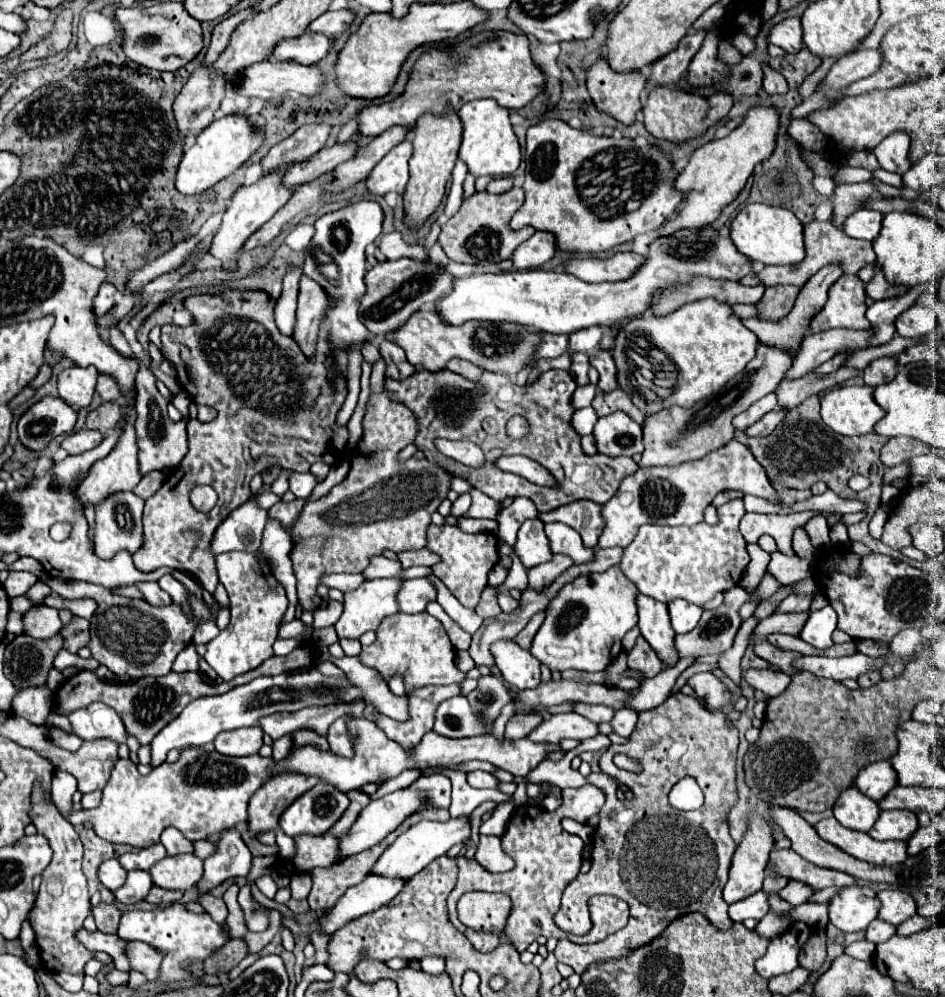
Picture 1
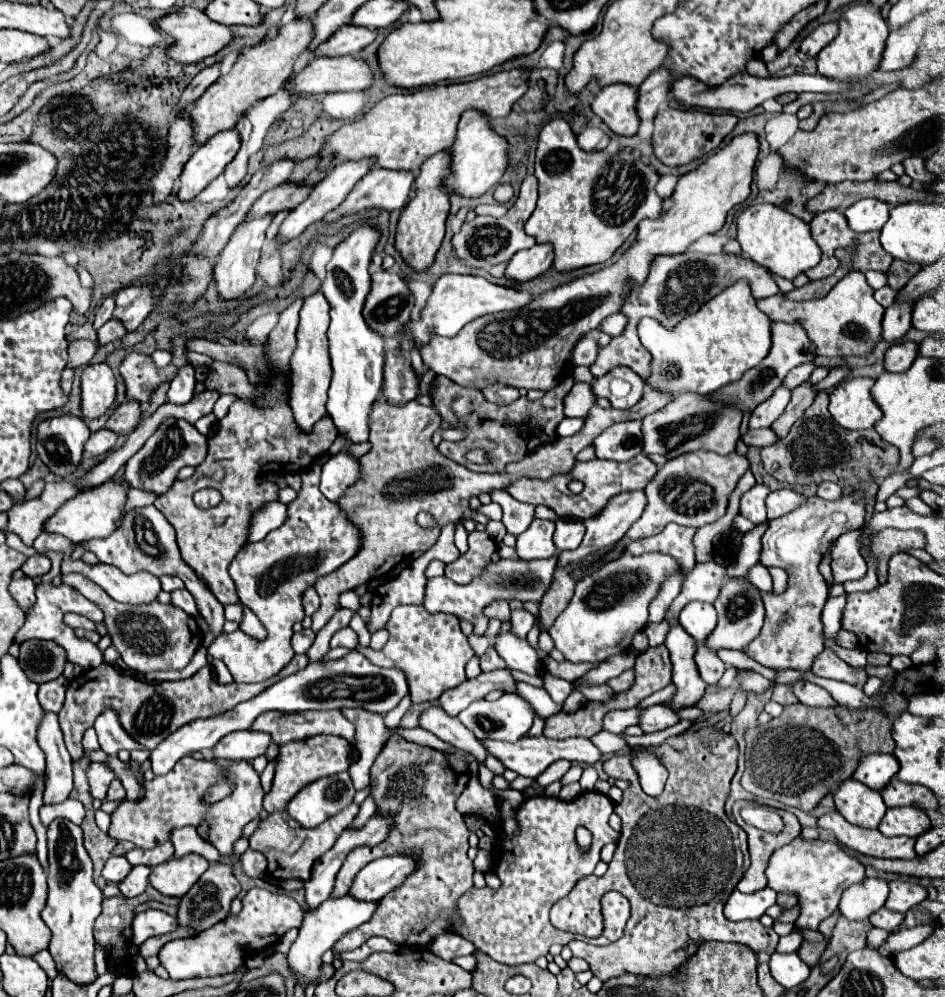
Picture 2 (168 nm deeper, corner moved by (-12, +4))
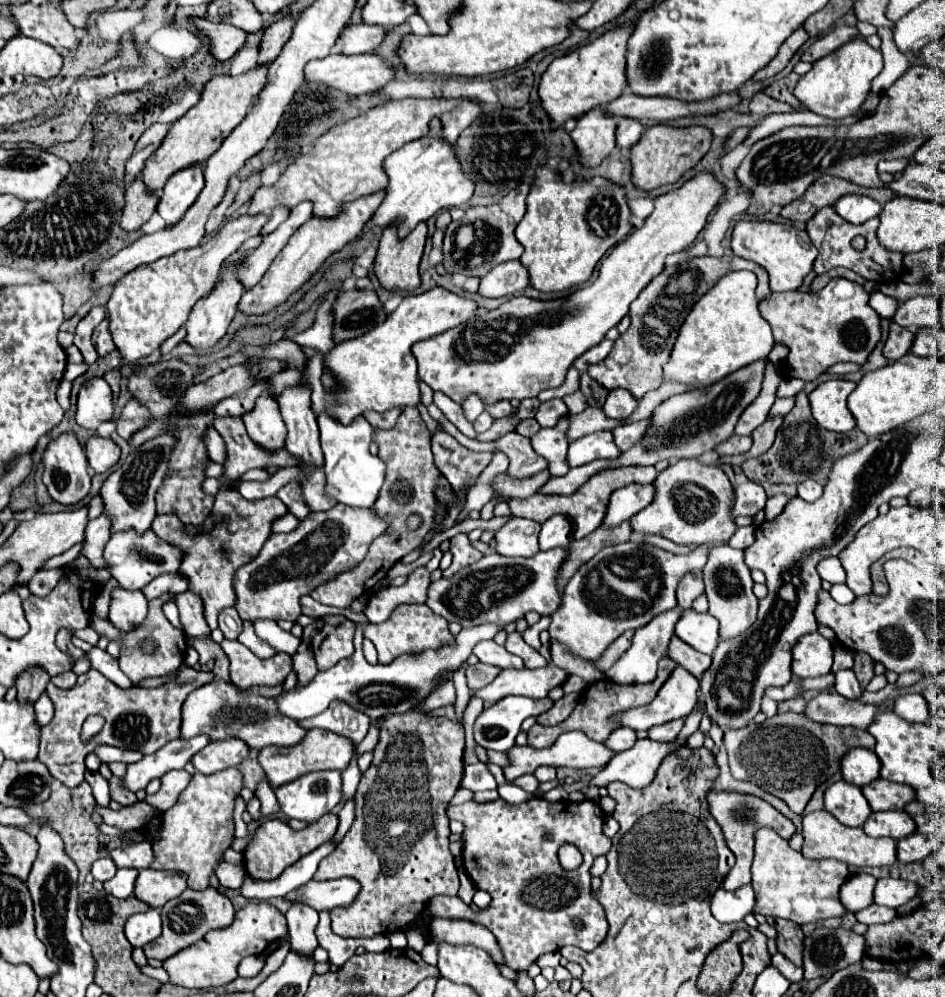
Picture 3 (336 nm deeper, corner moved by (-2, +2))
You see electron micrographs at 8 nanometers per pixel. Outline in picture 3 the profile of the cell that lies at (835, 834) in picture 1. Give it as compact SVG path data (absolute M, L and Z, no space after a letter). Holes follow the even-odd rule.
M826 810L804 814L802 824L802 856L806 858L836 858L852 866L892 866L896 864L896 840L892 838L870 838L862 828L848 828L834 820Z

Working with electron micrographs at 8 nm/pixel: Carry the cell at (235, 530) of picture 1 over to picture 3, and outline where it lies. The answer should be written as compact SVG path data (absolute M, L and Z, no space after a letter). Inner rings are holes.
M286 514L274 522L274 532L292 532L298 526L298 522L300 522L298 518L294 518L292 514Z

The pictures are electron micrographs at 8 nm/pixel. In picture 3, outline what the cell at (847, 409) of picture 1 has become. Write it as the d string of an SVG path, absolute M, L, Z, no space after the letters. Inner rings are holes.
M840 378L822 382L814 392L808 394L814 420L826 430L834 430L834 432L852 430L856 422L846 406L846 398L854 388L856 388L854 382Z

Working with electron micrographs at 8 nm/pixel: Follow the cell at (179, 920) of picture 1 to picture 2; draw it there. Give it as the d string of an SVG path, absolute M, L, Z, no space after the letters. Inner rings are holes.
M146 910L136 914L132 922L132 944L140 946L150 936L160 936L178 930L178 920L160 910Z

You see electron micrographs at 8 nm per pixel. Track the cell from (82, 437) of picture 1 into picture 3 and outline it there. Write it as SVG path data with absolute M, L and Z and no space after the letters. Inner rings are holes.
M100 436L88 438L88 442L84 444L84 452L90 468L96 474L108 472L120 460L120 448L110 438L100 438Z

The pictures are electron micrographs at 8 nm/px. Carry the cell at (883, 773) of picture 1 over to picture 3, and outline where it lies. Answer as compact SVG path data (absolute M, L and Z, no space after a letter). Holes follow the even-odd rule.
M852 748L844 754L840 762L842 778L856 786L866 786L880 776L880 760L874 750Z

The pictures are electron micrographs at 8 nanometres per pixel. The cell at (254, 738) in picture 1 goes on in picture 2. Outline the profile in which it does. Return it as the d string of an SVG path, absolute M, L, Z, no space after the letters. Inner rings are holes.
M240 730L232 732L232 736L224 736L214 746L214 758L218 760L254 760L256 756L264 754L270 736L266 732L254 732L254 730Z

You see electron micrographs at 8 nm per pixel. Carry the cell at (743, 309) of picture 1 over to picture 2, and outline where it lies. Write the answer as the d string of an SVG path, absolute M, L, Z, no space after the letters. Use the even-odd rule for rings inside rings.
M848 272L830 292L820 300L806 300L806 302L790 302L776 294L772 298L756 300L758 310L762 310L770 320L782 322L796 322L800 320L806 328L814 352L820 356L852 356L852 354L866 354L874 348L880 340L882 332L882 314L884 308L874 300L874 290L868 286L866 276L862 272Z

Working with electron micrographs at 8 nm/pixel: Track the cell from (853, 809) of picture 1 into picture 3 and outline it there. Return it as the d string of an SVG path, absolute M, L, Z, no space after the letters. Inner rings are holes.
M844 780L834 782L824 792L824 808L846 826L862 826L870 816L870 806L860 788Z

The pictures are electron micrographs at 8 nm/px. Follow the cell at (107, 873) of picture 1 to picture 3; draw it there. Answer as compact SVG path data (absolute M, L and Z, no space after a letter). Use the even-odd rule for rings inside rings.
M100 858L92 864L92 876L94 880L100 880L100 882L106 882L110 880L112 876L116 874L116 864L112 862L112 858Z

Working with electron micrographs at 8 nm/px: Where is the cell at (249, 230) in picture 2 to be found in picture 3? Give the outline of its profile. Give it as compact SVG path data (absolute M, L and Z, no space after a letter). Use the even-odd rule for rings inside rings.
M244 260L228 266L224 270L222 282L218 282L212 288L212 294L208 294L208 298L204 298L202 302L198 302L198 306L194 306L194 310L192 310L192 314L190 314L190 318L186 322L188 334L186 334L184 342L188 342L190 346L194 346L196 350L208 350L208 348L216 346L222 340L222 336L226 334L226 330L228 330L228 326L230 326L230 322L232 322L234 314L236 314L236 304L240 302L240 298L244 294L242 284L238 280L234 280L234 272L238 270L238 266L242 266L242 262Z

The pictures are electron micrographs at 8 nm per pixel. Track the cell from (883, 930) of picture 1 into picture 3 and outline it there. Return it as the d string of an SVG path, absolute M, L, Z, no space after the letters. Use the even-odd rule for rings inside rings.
M870 904L868 908L864 908L862 912L856 914L856 920L870 926L870 924L886 924L892 922L896 918L896 910L888 908L888 906L880 906L880 904Z

